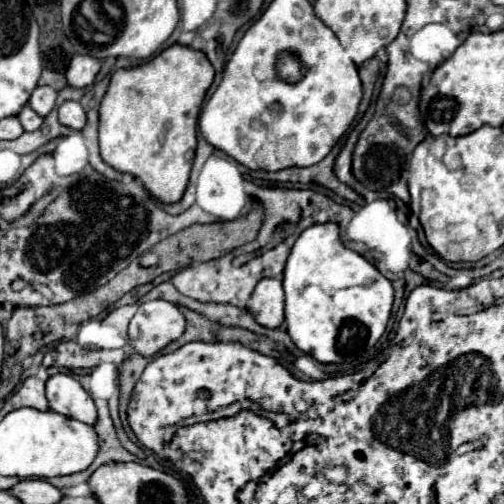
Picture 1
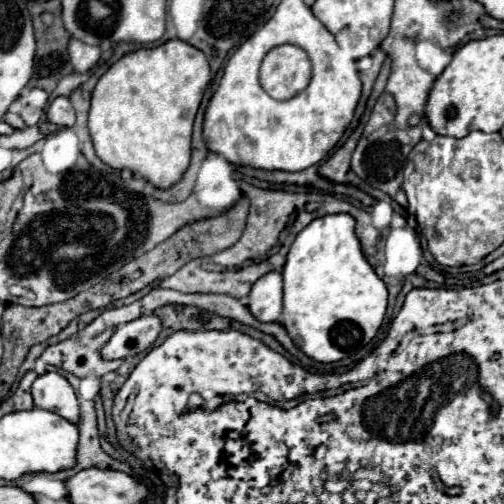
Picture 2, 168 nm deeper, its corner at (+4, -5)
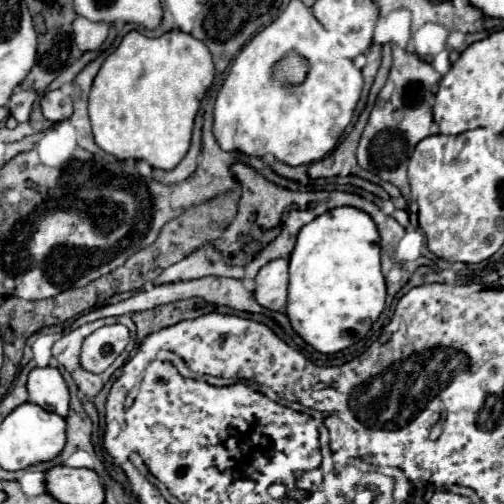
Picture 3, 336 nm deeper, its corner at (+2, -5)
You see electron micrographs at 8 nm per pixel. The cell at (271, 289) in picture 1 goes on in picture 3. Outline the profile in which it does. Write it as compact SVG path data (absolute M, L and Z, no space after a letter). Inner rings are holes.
M281 258L281 260L271 260L259 270L255 278L255 292L253 292L257 304L275 312L285 310L287 282L289 282L287 268L289 268L289 260Z

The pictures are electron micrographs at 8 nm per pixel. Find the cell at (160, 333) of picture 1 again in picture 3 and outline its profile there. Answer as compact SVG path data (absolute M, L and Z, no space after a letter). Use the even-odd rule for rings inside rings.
M123 324L103 326L93 332L81 350L81 364L89 372L103 372L129 344L129 330Z

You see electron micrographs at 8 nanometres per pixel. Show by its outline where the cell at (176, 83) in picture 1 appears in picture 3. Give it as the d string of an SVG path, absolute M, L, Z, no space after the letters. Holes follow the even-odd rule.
M135 30L129 32L119 48L103 62L89 94L89 118L95 144L119 160L133 158L143 160L157 170L173 170L189 150L193 120L201 106L201 96L205 96L207 88L213 82L213 76L215 70L211 52L205 48L205 44L201 44L201 40L193 38L191 34L171 30L159 38L147 38Z

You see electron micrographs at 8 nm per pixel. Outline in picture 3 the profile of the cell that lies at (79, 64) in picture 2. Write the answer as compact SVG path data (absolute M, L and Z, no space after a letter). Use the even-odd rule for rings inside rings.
M77 18L73 22L73 38L81 52L99 50L107 38L107 32L109 32L107 24L93 24L85 18Z

